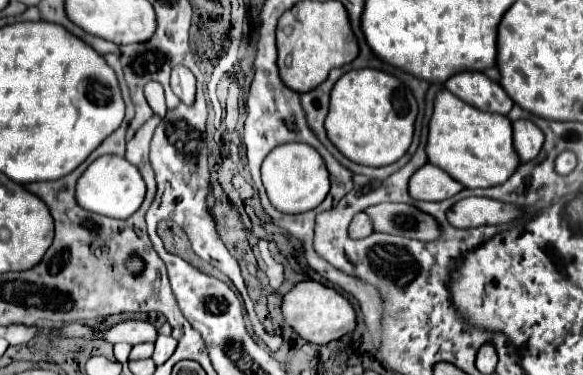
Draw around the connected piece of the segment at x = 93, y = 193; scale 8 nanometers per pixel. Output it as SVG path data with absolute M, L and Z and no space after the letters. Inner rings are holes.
M103 155L95 159L79 177L75 187L75 199L79 201L79 207L113 219L131 217L143 203L143 197L145 197L145 183L137 167L131 165L125 157L117 157L117 155Z

